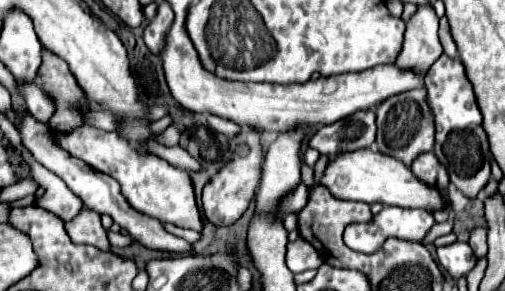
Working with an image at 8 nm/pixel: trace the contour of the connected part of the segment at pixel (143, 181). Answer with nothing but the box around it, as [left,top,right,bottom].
[56,126,204,232]

